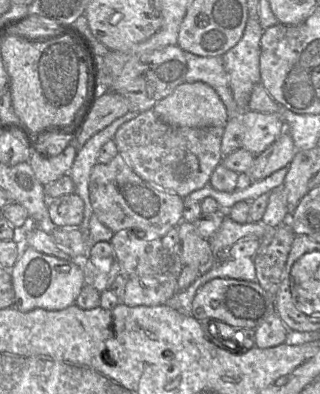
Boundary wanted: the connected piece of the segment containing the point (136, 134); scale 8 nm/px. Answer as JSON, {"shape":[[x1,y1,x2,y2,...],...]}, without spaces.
{"shape":[[153,109,139,113,116,131,113,141,131,169,142,179,181,198,209,184,214,169,222,161,221,140,225,127,180,127,162,121]]}

